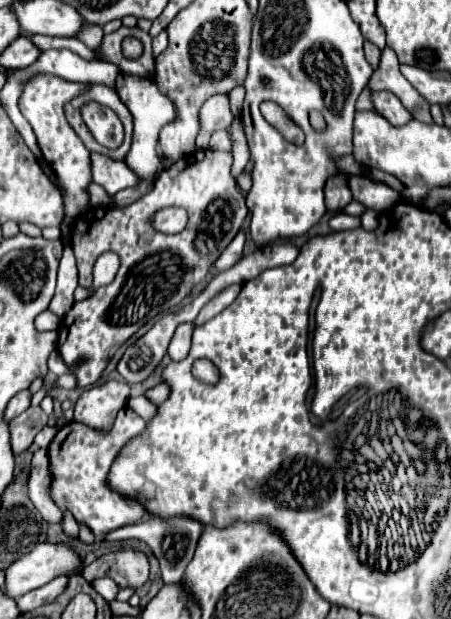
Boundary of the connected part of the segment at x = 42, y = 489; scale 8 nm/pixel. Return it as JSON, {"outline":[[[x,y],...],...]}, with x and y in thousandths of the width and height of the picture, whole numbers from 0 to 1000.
{"outline":[[[84,724],[71,737],[71,750],[67,750],[67,772],[62,772],[62,798],[71,814],[80,817],[80,824],[93,830],[93,837],[102,837],[106,847],[133,847],[137,840],[137,827],[133,821],[111,808],[111,801],[102,798],[111,779],[111,759],[106,759],[106,733],[98,724]]]}

